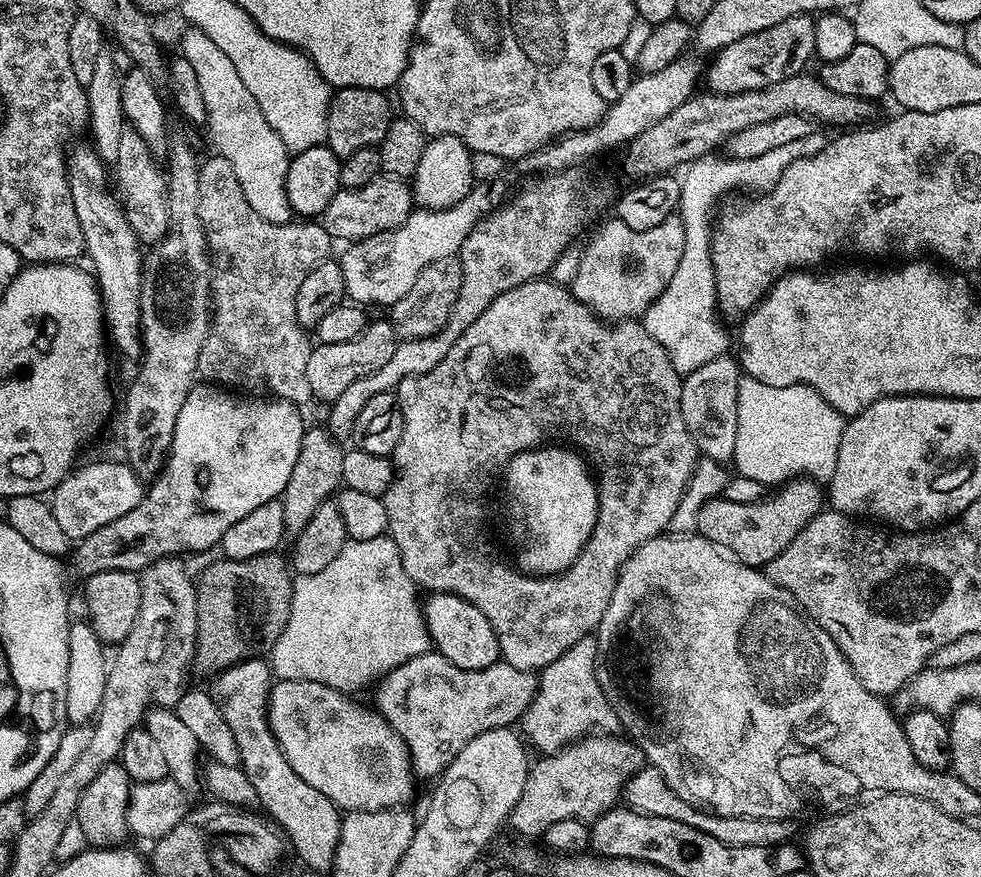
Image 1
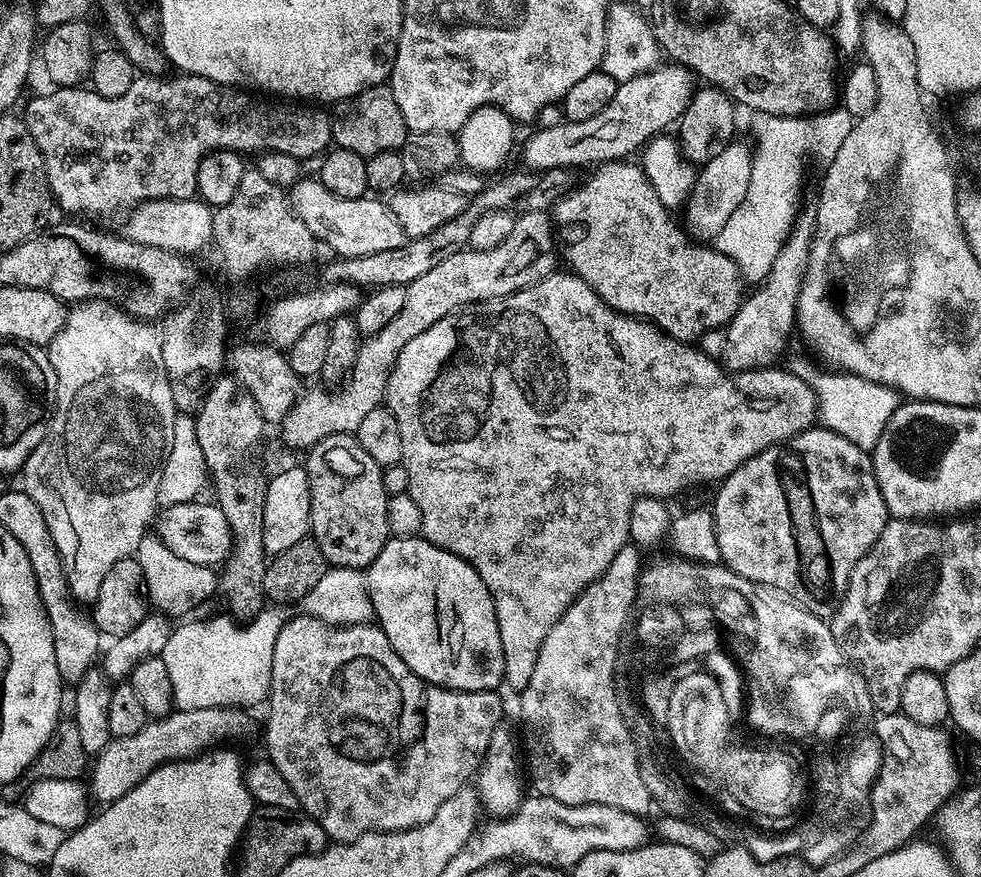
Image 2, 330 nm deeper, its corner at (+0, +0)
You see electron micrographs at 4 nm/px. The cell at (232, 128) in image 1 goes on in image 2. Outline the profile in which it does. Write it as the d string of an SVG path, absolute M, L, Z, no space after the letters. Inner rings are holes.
M300 178L290 188L292 211L312 232L315 239L330 242L334 246L337 257L365 256L378 250L394 250L394 246L402 246L406 239L402 226L398 226L398 218L389 210L387 203L380 198L368 200L361 198L338 198L322 186L319 178Z

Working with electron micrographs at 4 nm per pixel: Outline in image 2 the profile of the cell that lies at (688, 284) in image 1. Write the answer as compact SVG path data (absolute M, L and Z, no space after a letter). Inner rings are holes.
M842 106L810 116L771 116L762 112L755 119L752 136L756 144L752 148L750 170L752 192L746 190L748 204L742 204L744 208L738 206L740 212L734 210L730 214L730 222L722 226L714 241L716 251L734 261L741 277L752 286L767 278L774 258L778 258L778 250L782 250L792 233L802 208L800 195L804 192L804 167L808 160L817 160L820 166L830 163L854 123L854 117Z

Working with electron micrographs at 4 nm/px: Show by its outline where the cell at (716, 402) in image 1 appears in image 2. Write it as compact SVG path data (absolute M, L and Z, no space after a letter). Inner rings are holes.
M804 210L796 217L796 224L788 240L778 250L770 274L755 289L752 297L741 299L740 308L726 325L724 336L724 360L722 364L729 373L743 374L756 368L770 368L784 352L788 335L796 328L796 302L801 280L808 265L812 234L816 229L816 213ZM737 372L737 373L736 373Z

